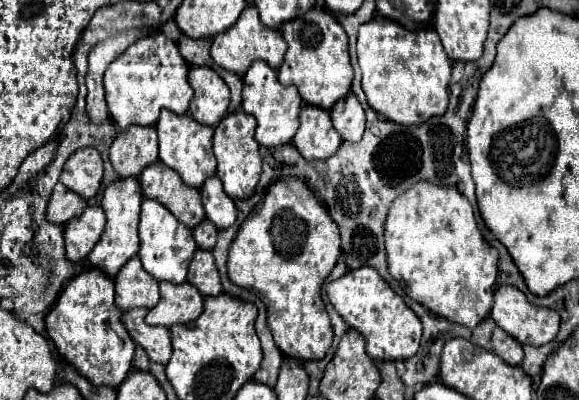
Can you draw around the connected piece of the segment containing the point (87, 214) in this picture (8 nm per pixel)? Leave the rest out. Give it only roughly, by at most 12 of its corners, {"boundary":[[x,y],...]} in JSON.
{"boundary":[[87,207],[65,225],[71,263],[87,259],[105,225],[101,207]]}

